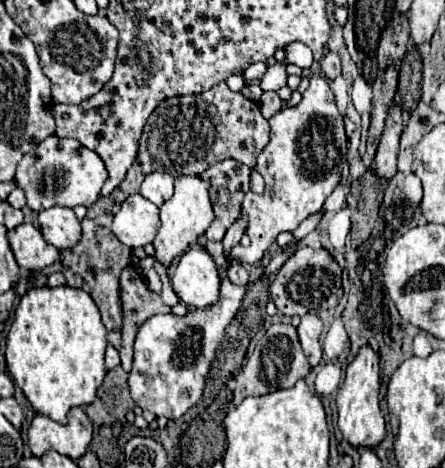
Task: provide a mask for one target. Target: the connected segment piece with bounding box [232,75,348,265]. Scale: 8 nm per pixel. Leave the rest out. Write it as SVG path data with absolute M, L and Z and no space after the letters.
M312 75L310 87L302 93L302 101L296 107L282 107L270 119L270 127L270 143L258 155L256 163L256 171L260 171L266 181L266 191L262 195L250 193L242 203L242 211L250 217L246 235L252 243L250 247L240 245L232 249L232 257L246 265L260 263L262 255L282 231L294 231L306 217L318 213L326 197L340 183L346 165L348 137L344 119L324 77Z

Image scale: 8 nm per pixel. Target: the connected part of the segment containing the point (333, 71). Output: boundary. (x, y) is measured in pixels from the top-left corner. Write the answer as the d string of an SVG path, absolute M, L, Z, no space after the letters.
M328 53L322 59L322 71L328 79L336 79L340 75L340 57L336 53Z

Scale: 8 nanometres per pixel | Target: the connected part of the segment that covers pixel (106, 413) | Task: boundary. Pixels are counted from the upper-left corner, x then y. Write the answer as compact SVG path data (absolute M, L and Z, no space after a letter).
M114 367L108 371L104 383L98 389L98 399L84 407L84 413L92 419L94 425L114 425L124 423L126 413L134 409L136 403L132 403L130 391L128 391L128 373L122 367Z

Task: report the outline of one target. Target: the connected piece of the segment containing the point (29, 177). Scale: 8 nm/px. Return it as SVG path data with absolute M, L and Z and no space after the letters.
M56 135L46 137L34 151L26 153L16 169L16 185L24 189L28 207L32 211L44 211L54 205L62 207L76 207L84 205L90 207L98 201L100 189L106 181L108 173L102 159L86 149L76 139L60 139Z

